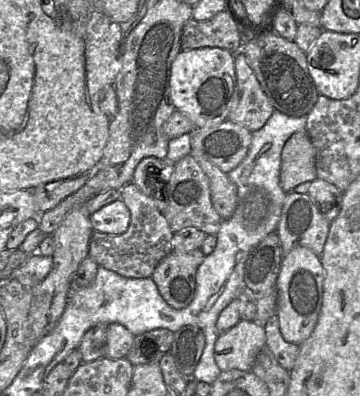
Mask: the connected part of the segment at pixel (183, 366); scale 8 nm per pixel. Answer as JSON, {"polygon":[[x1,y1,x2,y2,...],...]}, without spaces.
{"polygon":[[186,325,174,332,170,354,180,373,187,379,193,372,205,347,204,332,197,325]]}

